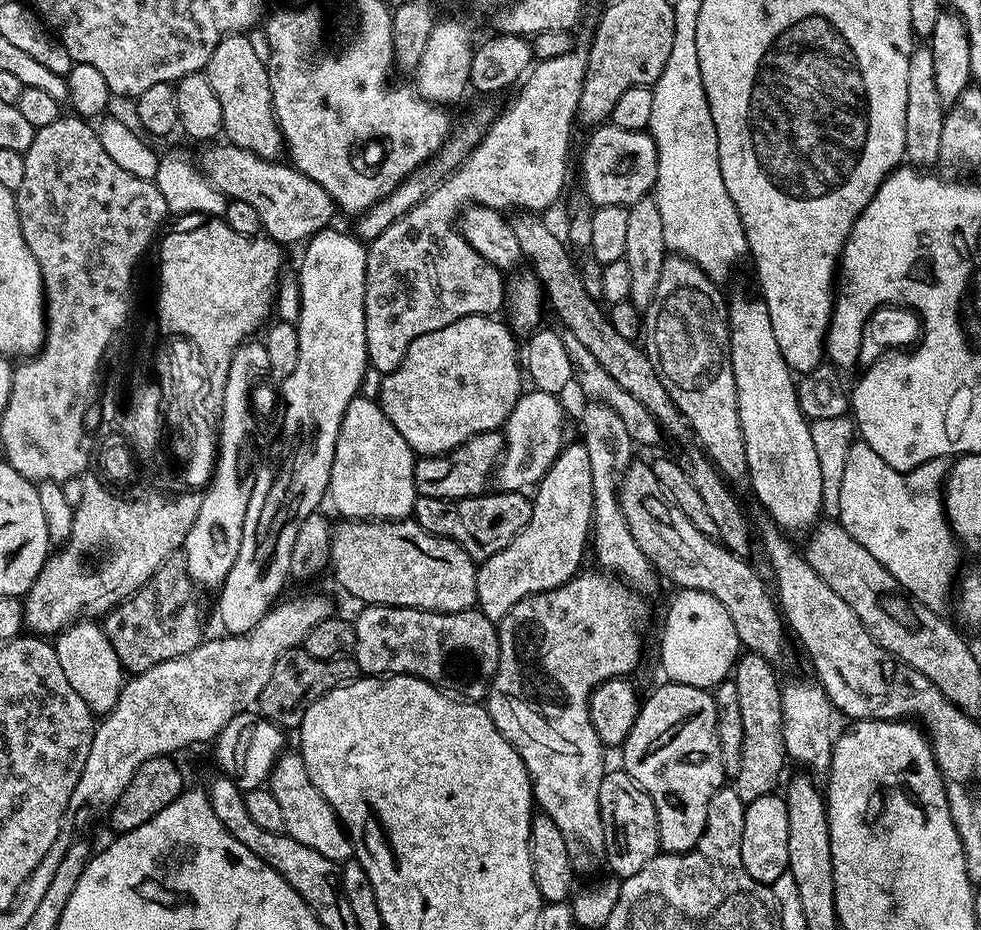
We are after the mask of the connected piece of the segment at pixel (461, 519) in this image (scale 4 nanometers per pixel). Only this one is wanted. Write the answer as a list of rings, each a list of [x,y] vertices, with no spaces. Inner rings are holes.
[[[492,490],[487,494],[461,500],[417,495],[414,519],[430,534],[453,540],[473,560],[483,562],[498,554],[498,550],[505,548],[526,527],[531,513],[532,500],[525,493]]]

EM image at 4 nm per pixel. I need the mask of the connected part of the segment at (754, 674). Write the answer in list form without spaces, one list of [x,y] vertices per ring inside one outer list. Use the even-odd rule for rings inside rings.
[[[745,651],[737,659],[734,679],[738,686],[738,703],[742,709],[742,758],[738,762],[738,774],[734,787],[738,798],[749,804],[754,798],[773,795],[776,783],[784,772],[786,755],[782,732],[781,678],[776,677],[773,661],[757,652]]]

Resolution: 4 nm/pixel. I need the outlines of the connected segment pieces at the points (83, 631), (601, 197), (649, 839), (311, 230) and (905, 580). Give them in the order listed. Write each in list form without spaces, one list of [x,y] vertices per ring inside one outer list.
[[[92,620],[80,621],[57,633],[52,645],[58,654],[58,664],[62,667],[66,680],[74,687],[78,696],[87,702],[88,709],[93,714],[107,714],[111,711],[117,704],[126,674],[103,627]]]
[[[605,122],[595,129],[596,132],[588,140],[584,148],[584,157],[580,160],[580,172],[584,175],[584,188],[589,201],[593,205],[623,204],[625,206],[638,202],[643,196],[655,189],[658,174],[658,150],[652,133],[645,130],[622,130],[622,126],[614,126]]]
[[[623,770],[605,771],[602,786],[598,790],[598,802],[606,838],[606,864],[611,875],[623,878],[638,874],[638,870],[642,870],[642,866],[646,866],[646,862],[650,862],[661,851],[654,802]]]
[[[227,142],[221,144],[221,148],[212,148],[205,154],[202,162],[200,161],[201,171],[204,177],[216,187],[216,191],[222,193],[228,200],[241,200],[249,206],[254,206],[263,235],[267,239],[275,240],[281,246],[296,243],[299,245],[307,241],[308,237],[313,236],[315,232],[321,232],[333,223],[332,215],[337,215],[338,209],[333,204],[330,194],[326,194],[326,190],[318,186],[318,182],[306,178],[306,174],[292,167],[291,163],[263,160],[245,148],[239,148]]]
[[[863,442],[850,446],[843,471],[842,488],[839,495],[841,514],[838,523],[853,536],[890,574],[898,581],[900,587],[915,600],[920,600],[928,608],[939,609],[940,603],[948,596],[948,587],[957,579],[956,567],[960,560],[956,557],[954,533],[945,517],[942,503],[942,485],[948,478],[950,464],[947,459],[931,460],[909,472],[895,472],[888,468],[874,450]]]

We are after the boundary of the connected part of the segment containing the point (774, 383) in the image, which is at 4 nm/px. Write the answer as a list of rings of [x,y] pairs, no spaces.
[[[736,296],[727,301],[732,359],[730,366],[734,370],[738,418],[746,446],[747,483],[752,484],[752,490],[760,502],[759,507],[767,512],[778,527],[788,534],[800,531],[803,533],[811,529],[822,516],[821,467],[818,466],[818,455],[811,438],[810,420],[804,416],[799,406],[797,381],[794,379],[790,361],[782,358],[782,350],[778,350],[778,338],[774,338],[774,326],[770,326],[770,314],[763,299],[753,296]]]

